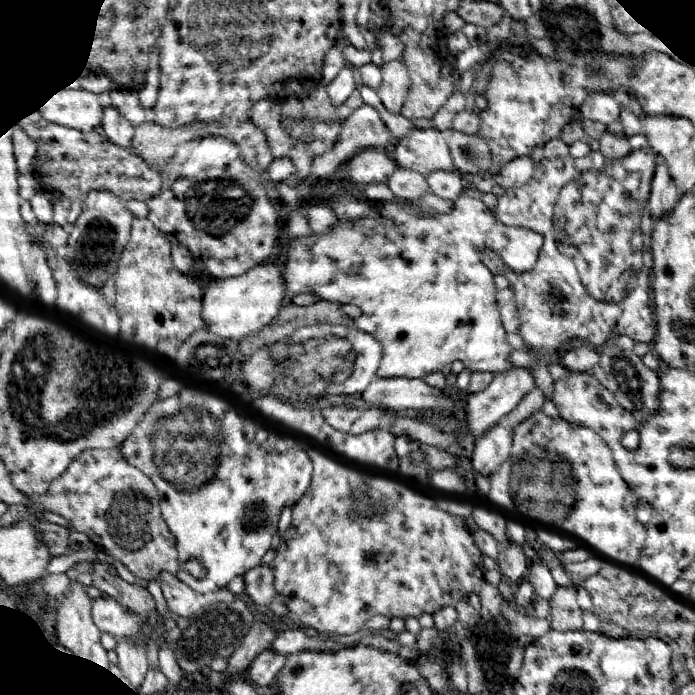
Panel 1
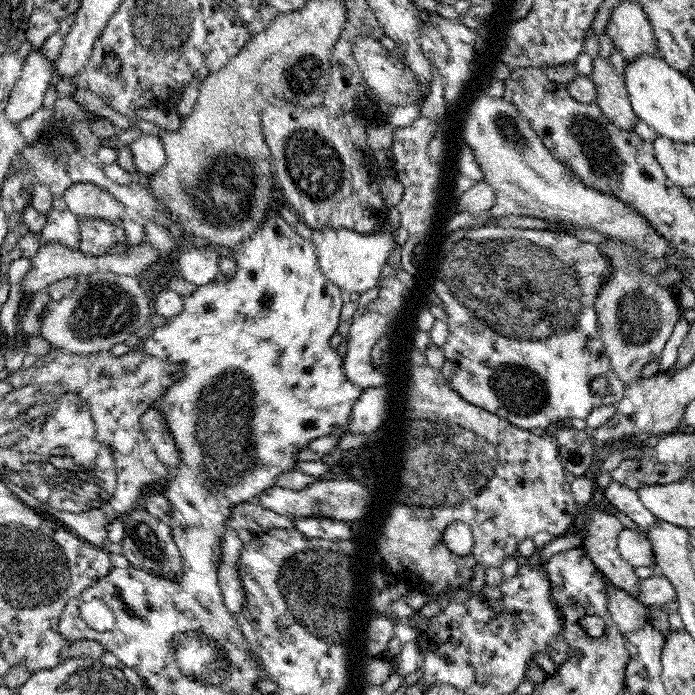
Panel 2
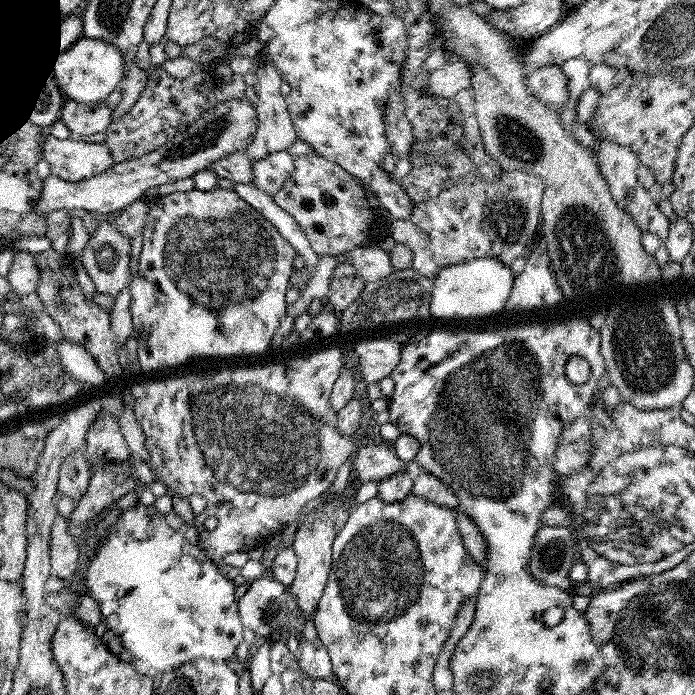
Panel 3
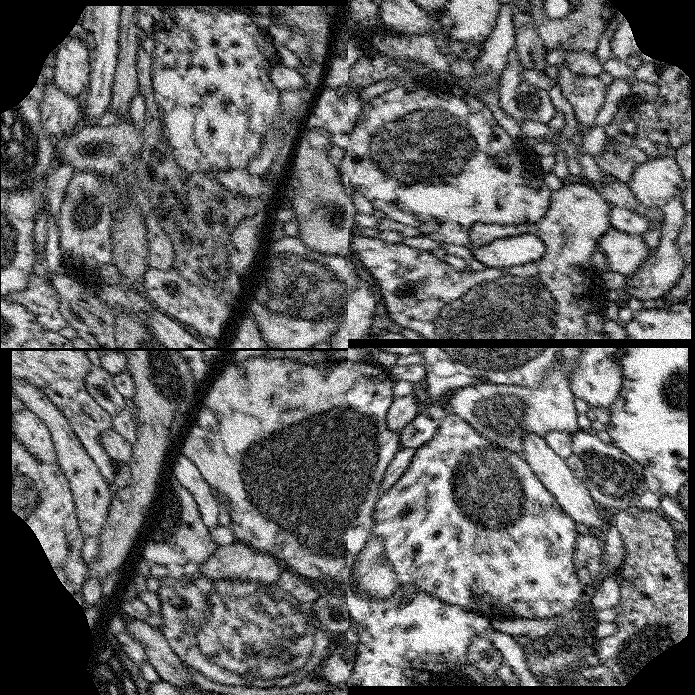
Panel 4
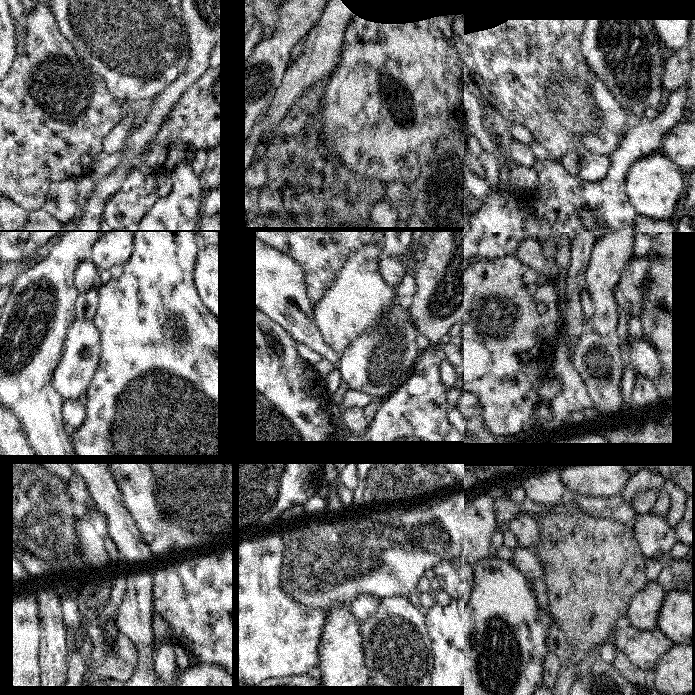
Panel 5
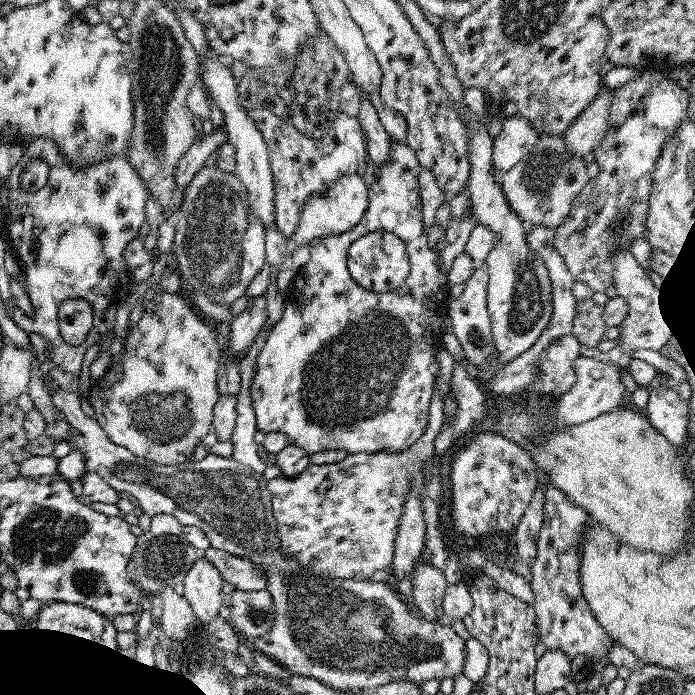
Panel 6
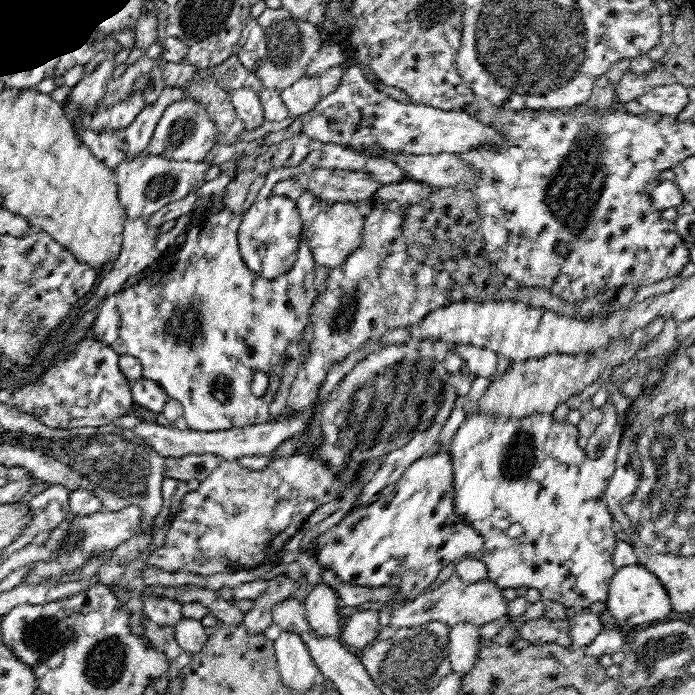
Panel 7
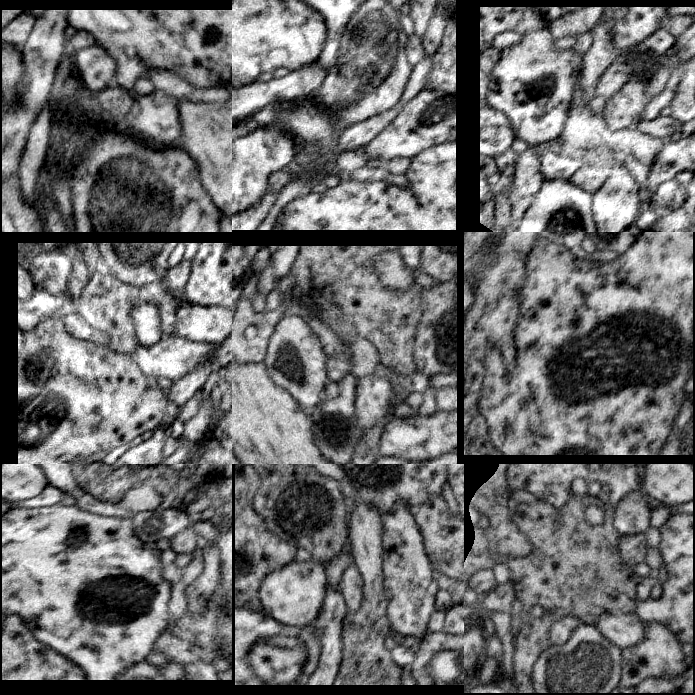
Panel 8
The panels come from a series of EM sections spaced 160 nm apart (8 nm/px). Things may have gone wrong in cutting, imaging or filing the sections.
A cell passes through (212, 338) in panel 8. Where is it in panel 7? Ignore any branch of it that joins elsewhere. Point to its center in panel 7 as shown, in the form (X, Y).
(321, 605)

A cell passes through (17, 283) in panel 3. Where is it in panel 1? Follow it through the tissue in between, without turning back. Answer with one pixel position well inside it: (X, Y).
(132, 661)

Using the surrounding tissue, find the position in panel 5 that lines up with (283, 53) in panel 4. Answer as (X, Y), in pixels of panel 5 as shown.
(477, 147)

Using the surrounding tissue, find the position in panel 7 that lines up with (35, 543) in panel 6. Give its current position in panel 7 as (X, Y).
(111, 679)

